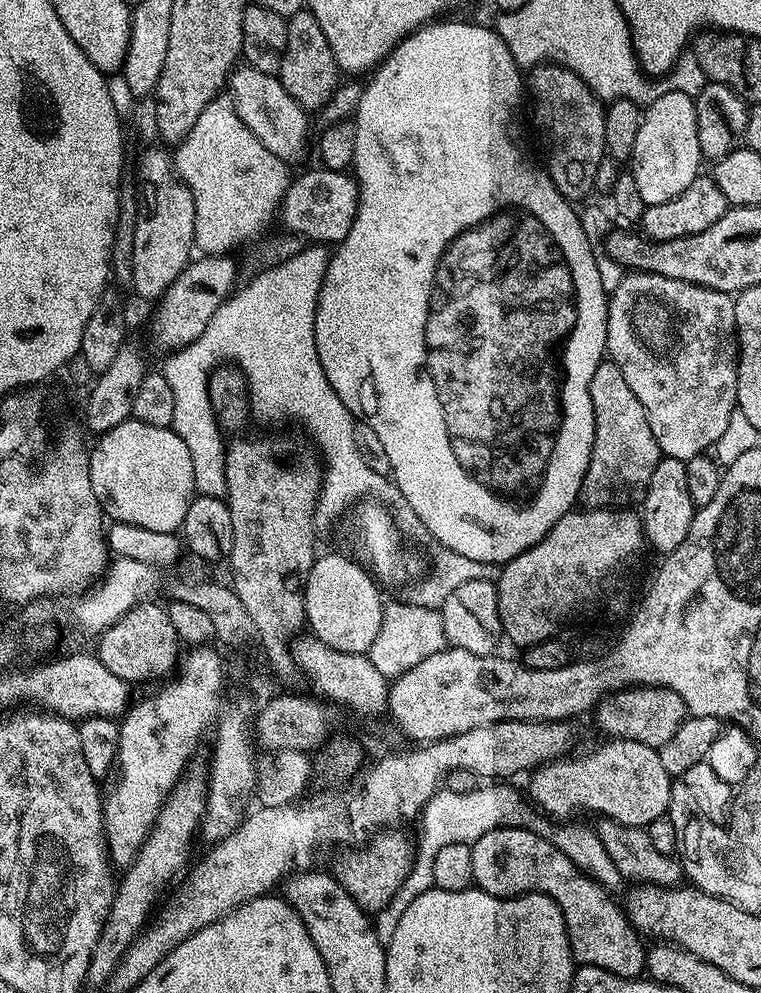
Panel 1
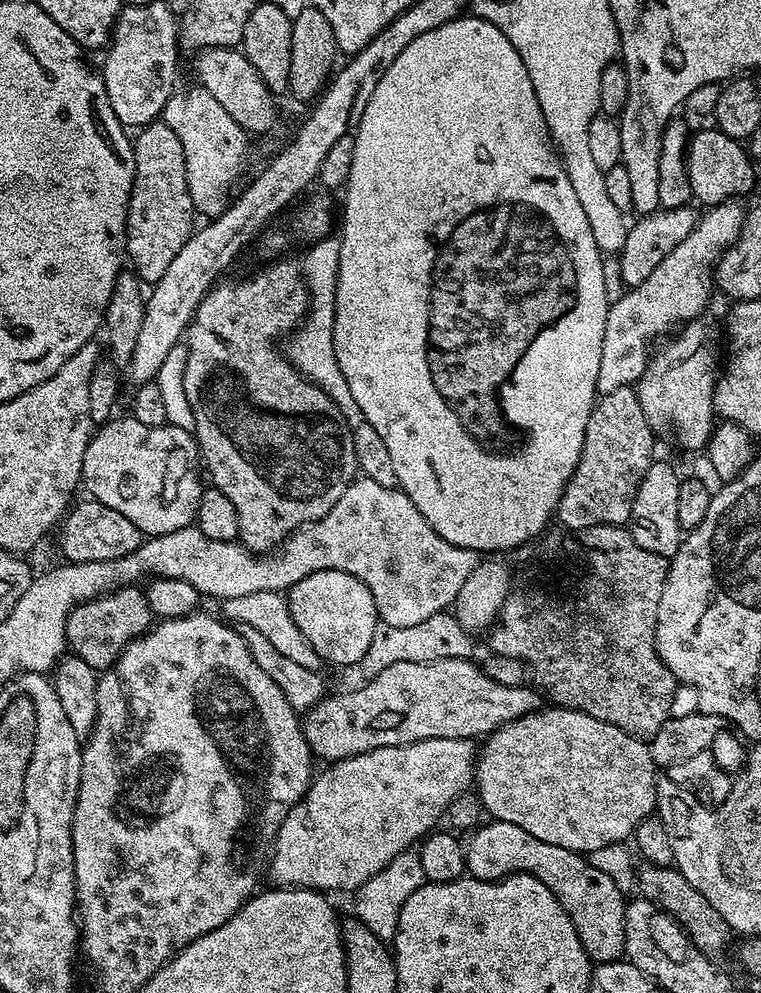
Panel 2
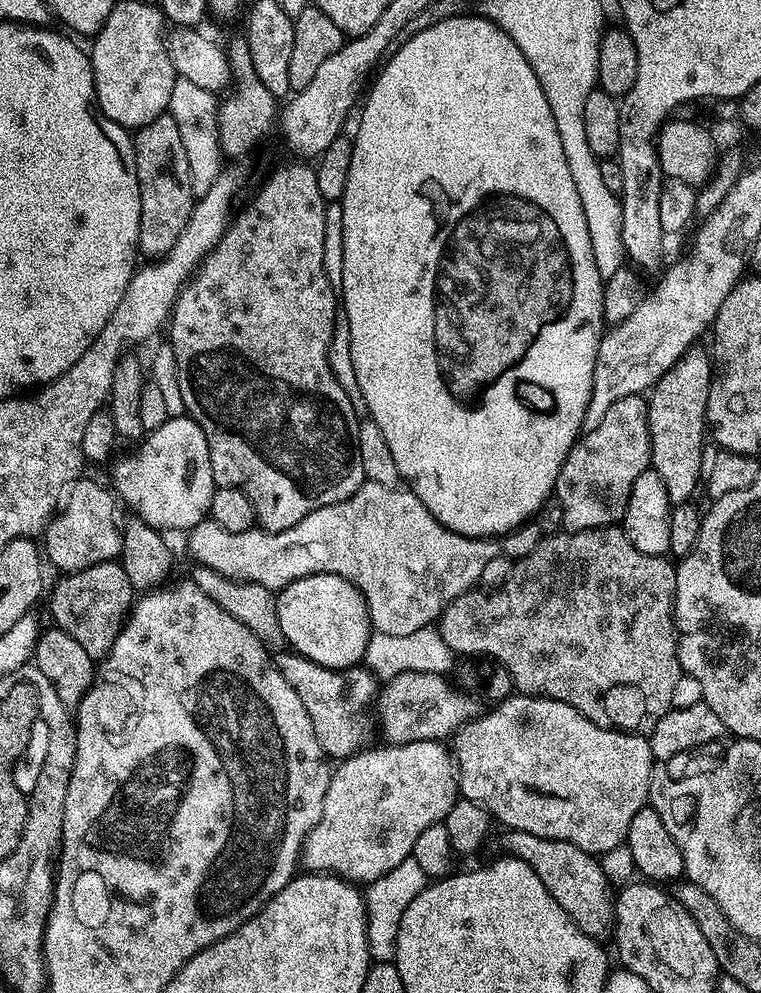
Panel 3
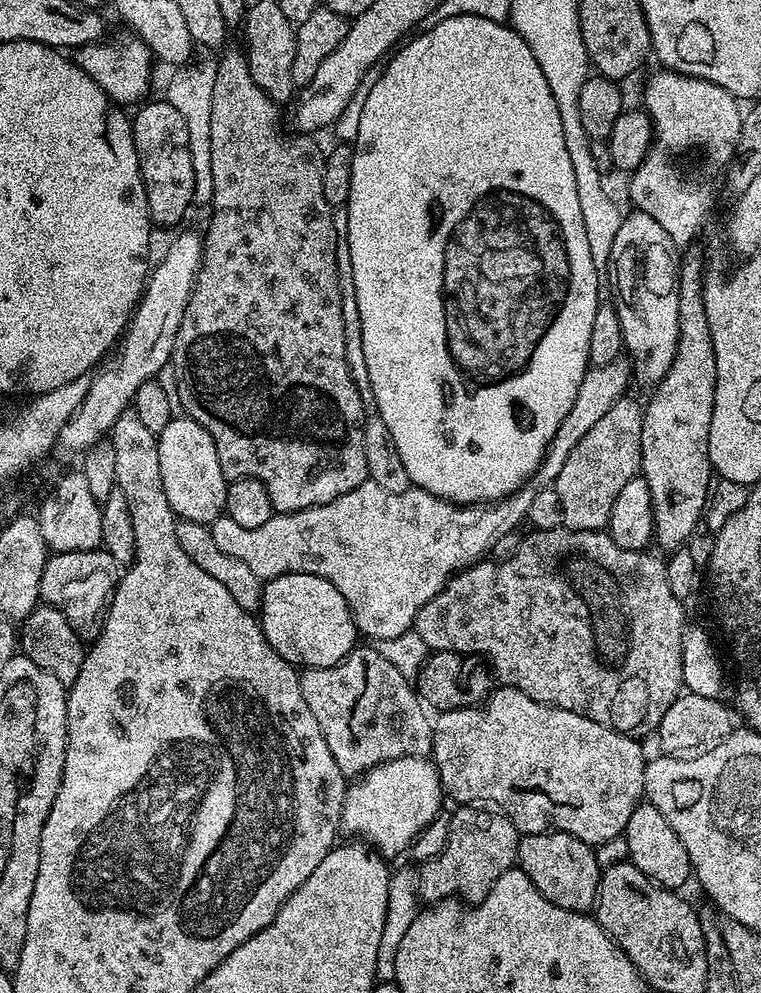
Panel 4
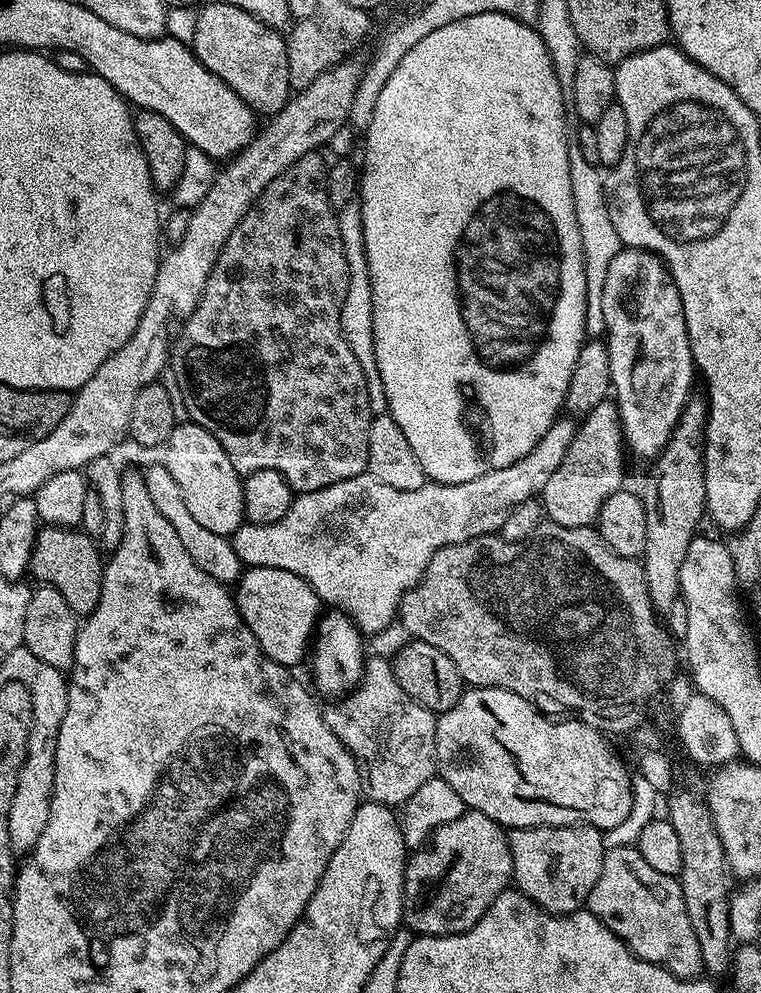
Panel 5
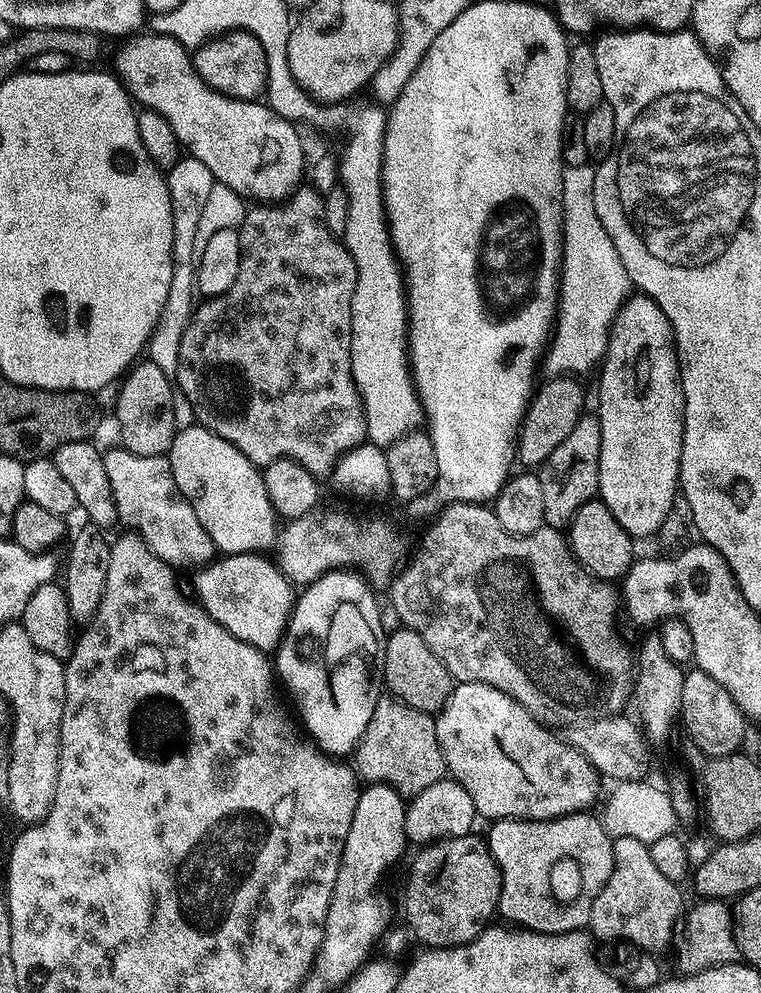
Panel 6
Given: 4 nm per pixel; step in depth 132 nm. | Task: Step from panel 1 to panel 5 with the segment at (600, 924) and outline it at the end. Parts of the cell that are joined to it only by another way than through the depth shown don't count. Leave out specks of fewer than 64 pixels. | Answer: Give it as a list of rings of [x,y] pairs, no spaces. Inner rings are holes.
[[[588,824],[513,828],[508,832],[508,845],[515,891],[555,916],[568,916],[587,905],[590,890],[594,890],[594,882],[598,882],[598,874],[602,874],[606,849],[601,829]]]

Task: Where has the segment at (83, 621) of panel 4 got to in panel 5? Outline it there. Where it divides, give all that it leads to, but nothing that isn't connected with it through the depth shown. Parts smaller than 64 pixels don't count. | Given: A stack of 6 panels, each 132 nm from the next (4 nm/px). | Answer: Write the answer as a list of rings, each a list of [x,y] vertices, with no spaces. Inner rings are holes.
[[[51,526],[41,527],[36,533],[34,550],[28,563],[30,576],[41,585],[58,590],[58,594],[66,598],[66,606],[70,606],[70,610],[80,618],[87,617],[94,610],[94,606],[98,606],[102,594],[104,566],[101,549],[93,537],[76,528]]]

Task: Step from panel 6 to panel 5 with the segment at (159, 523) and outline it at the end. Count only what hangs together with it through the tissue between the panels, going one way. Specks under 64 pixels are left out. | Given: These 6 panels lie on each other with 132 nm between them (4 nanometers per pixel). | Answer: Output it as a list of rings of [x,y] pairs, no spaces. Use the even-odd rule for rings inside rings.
[[[156,462],[149,468],[145,467],[143,473],[146,490],[150,490],[150,498],[154,501],[154,506],[158,506],[159,512],[166,517],[166,522],[170,522],[170,526],[174,526],[174,530],[178,530],[178,538],[181,540],[182,546],[186,546],[186,554],[190,554],[190,558],[194,558],[195,564],[200,569],[206,570],[206,574],[210,574],[210,578],[214,578],[225,586],[235,585],[242,575],[242,565],[238,554],[234,554],[231,539],[222,534],[214,534],[214,530],[206,530],[206,526],[200,525],[195,520],[194,514],[190,514],[190,510],[186,506],[186,501],[182,499],[182,490],[178,490],[178,482],[174,482],[174,474],[170,474],[170,470],[163,462]]]

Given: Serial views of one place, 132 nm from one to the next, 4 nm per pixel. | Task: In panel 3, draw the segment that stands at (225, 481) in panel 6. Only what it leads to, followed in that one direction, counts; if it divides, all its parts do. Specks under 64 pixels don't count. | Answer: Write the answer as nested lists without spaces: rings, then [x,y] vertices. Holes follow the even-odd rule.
[[[185,414],[169,418],[165,424],[158,426],[158,430],[147,433],[140,446],[136,456],[122,461],[116,468],[116,488],[120,491],[121,498],[132,507],[131,511],[152,528],[169,528],[170,531],[181,534],[198,526],[198,522],[209,519],[210,502],[217,487],[214,474],[210,470],[210,450],[206,434],[202,434],[192,417]]]

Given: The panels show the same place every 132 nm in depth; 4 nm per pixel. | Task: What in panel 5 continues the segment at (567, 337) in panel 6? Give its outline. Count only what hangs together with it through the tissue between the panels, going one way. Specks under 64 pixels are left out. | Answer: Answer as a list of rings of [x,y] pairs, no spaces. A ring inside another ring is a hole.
[[[576,142],[569,143],[570,186],[574,190],[574,210],[578,214],[578,230],[582,234],[584,265],[586,266],[586,282],[588,283],[588,301],[586,302],[586,332],[589,337],[600,338],[605,335],[602,318],[602,286],[606,282],[606,270],[610,270],[610,262],[614,254],[622,247],[618,238],[618,230],[614,230],[614,222],[610,222],[608,199],[604,196],[604,176],[598,174],[597,166],[590,165],[582,158],[582,151]]]

